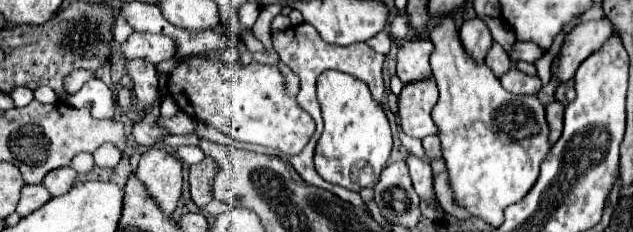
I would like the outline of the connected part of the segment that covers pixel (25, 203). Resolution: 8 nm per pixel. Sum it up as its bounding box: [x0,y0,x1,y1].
[16,184,52,216]

